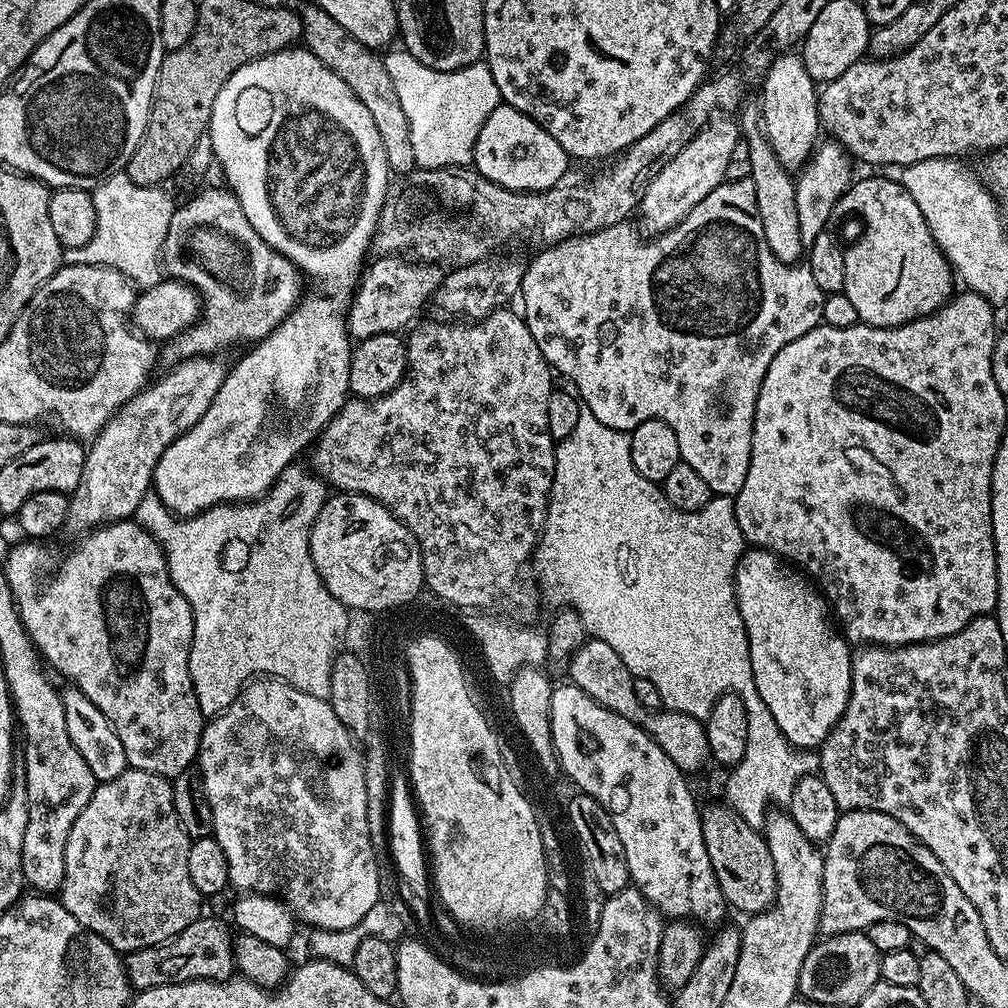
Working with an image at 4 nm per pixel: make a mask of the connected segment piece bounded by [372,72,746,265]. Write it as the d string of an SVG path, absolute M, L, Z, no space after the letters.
M728 72L725 76L716 76L697 88L676 112L672 112L650 134L642 134L638 142L630 145L625 152L615 157L609 172L593 178L589 184L580 184L577 188L557 186L546 192L512 192L508 188L490 182L481 172L472 166L449 166L446 168L421 168L407 173L403 178L389 187L384 205L380 211L380 221L376 224L376 233L372 236L372 248L375 255L388 258L393 254L408 254L413 248L415 259L420 262L441 262L440 260L456 260L457 265L473 264L479 260L491 257L495 248L503 246L507 240L520 236L523 232L541 232L543 243L559 244L561 240L577 234L596 232L600 228L620 224L627 221L628 215L635 213L640 206L640 199L650 182L670 162L670 158L678 158L682 150L713 116L724 113L732 114L745 103L744 80L736 72Z

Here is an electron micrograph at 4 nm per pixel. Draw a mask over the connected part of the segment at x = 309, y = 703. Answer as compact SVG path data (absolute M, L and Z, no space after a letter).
M275 678L253 679L236 693L234 702L226 706L226 710L205 723L200 735L198 771L206 790L206 802L210 802L210 814L214 818L212 835L218 846L222 846L222 854L226 854L228 882L237 893L275 896L284 901L297 921L304 923L305 920L313 929L326 931L342 931L355 926L372 906L382 900L378 862L374 846L370 846L370 830L366 826L364 757L352 733L342 726L342 722L338 722L338 714L334 714L325 697L306 694L292 684Z

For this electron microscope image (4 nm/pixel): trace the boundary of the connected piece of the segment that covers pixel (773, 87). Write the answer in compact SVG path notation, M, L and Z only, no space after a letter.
M792 50L777 55L768 65L767 72L763 73L762 80L764 89L760 92L758 103L766 138L774 148L778 162L784 168L800 170L816 151L817 143L822 136L817 81L810 78L803 55Z

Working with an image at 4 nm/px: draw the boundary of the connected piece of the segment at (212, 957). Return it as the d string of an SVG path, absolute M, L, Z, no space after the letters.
M198 918L166 944L139 948L123 957L128 982L133 989L151 988L153 984L177 984L187 980L226 980L233 975L233 937L216 918Z

